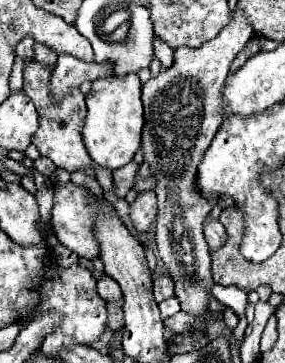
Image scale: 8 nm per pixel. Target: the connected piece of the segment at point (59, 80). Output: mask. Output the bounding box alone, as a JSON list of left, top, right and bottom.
[49,55,113,101]

